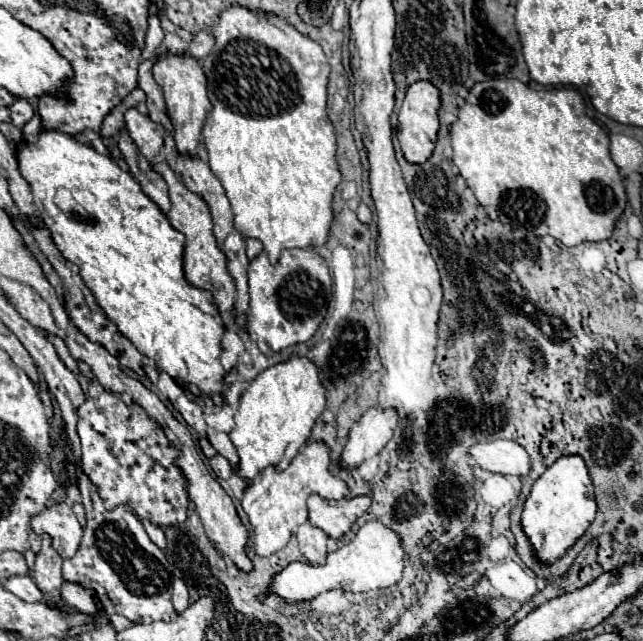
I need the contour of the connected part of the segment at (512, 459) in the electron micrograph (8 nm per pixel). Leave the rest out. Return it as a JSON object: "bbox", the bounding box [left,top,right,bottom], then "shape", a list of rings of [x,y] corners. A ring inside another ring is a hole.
{"bbox":[468,441,530,475],"shape":[[[486,441],[468,449],[476,465],[502,475],[526,475],[530,471],[530,457],[526,449],[514,441]]]}

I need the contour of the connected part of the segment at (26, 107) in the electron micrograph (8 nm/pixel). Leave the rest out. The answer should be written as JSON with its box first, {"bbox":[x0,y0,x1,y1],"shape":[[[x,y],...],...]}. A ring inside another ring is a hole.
{"bbox":[10,99,34,127],"shape":[[[16,99],[14,105],[10,107],[10,111],[12,111],[14,127],[24,127],[34,115],[34,109],[32,109],[32,105],[26,99]]]}

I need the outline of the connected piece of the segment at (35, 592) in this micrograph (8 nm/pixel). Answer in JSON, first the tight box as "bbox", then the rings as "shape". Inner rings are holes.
{"bbox":[4,575,42,603],"shape":[[[28,575],[10,577],[10,579],[4,583],[4,589],[10,591],[10,593],[14,593],[16,597],[20,597],[22,601],[28,601],[28,603],[40,603],[40,601],[42,601],[40,589],[36,587],[36,583],[34,583]]]}

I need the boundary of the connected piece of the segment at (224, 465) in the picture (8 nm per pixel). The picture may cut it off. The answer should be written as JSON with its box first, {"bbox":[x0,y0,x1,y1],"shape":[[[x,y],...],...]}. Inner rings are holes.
{"bbox":[210,455,232,479],"shape":[[[214,455],[214,457],[210,459],[210,467],[212,467],[212,471],[214,471],[220,479],[228,479],[228,477],[232,475],[232,467],[230,467],[230,463],[228,463],[222,455]]]}

